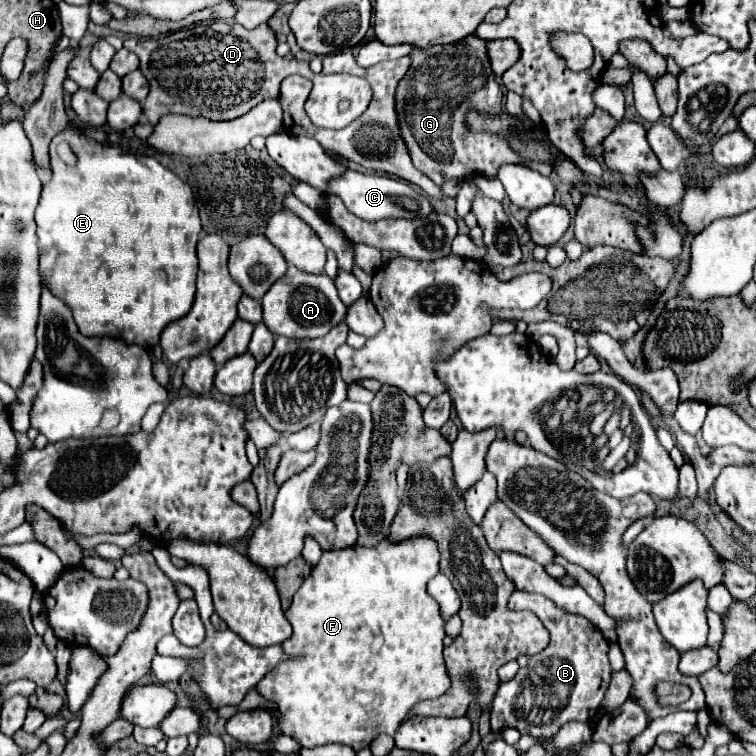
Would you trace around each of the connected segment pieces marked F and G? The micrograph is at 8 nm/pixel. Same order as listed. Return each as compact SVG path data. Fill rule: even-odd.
M384 539L378 547L372 547L372 549L348 547L342 551L330 551L330 553L322 555L318 567L314 567L314 571L304 579L302 587L294 595L290 609L286 611L286 619L292 625L292 637L286 639L282 643L282 647L286 653L302 655L302 657L288 659L286 663L280 663L256 687L262 697L266 697L278 705L278 709L282 713L282 721L278 723L278 727L282 733L294 737L302 747L320 747L326 743L342 743L342 745L348 745L348 747L354 747L356 751L360 751L366 745L370 745L370 741L380 733L394 735L398 725L402 723L402 719L410 711L410 707L414 707L416 703L426 701L426 699L436 699L438 695L442 695L444 691L450 689L450 679L446 675L446 665L442 659L442 649L444 649L442 639L446 635L444 633L444 619L440 619L438 603L426 591L428 581L438 573L438 561L440 561L438 547L430 539L408 539L406 543L398 543L398 545Z
M470 35L454 45L434 45L430 49L416 49L410 53L410 73L396 91L398 121L402 137L410 147L414 165L424 171L436 185L446 181L470 179L476 175L496 177L504 163L520 163L542 171L548 163L526 161L512 151L512 147L500 135L474 133L464 125L466 109L478 107L490 113L500 111L502 87L496 81L490 61L486 59L486 45L476 35ZM406 123L406 135L404 135Z

